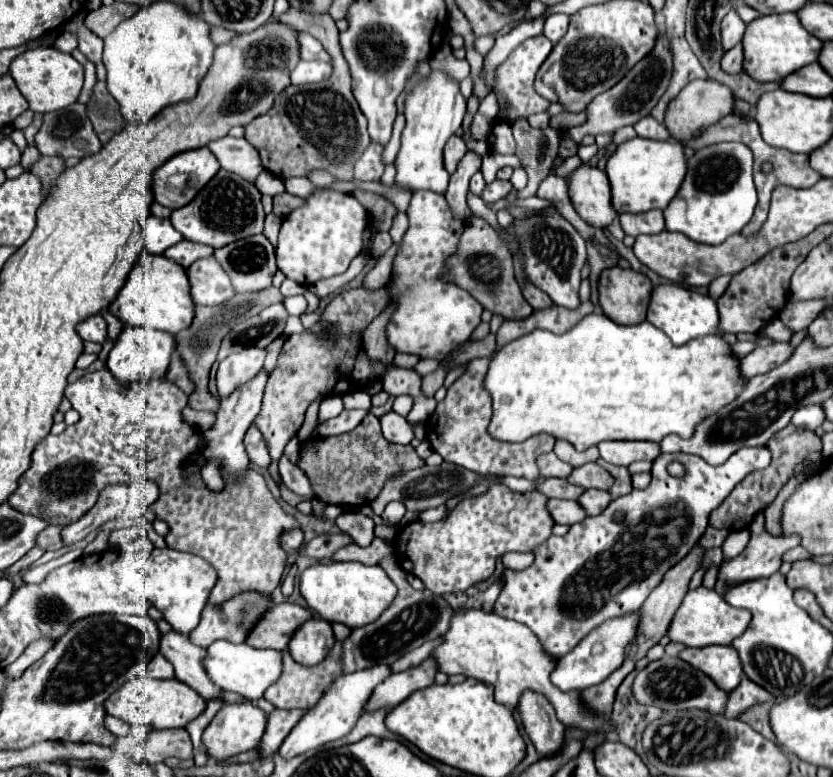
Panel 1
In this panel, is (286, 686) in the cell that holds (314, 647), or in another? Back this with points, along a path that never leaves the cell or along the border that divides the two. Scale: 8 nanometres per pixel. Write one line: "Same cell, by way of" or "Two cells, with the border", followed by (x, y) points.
Two cells, with the border (287, 651), (298, 664), (301, 664), (302, 666), (312, 667), (327, 659), (328, 652), (331, 651), (331, 649), (334, 647), (334, 644), (337, 641)

